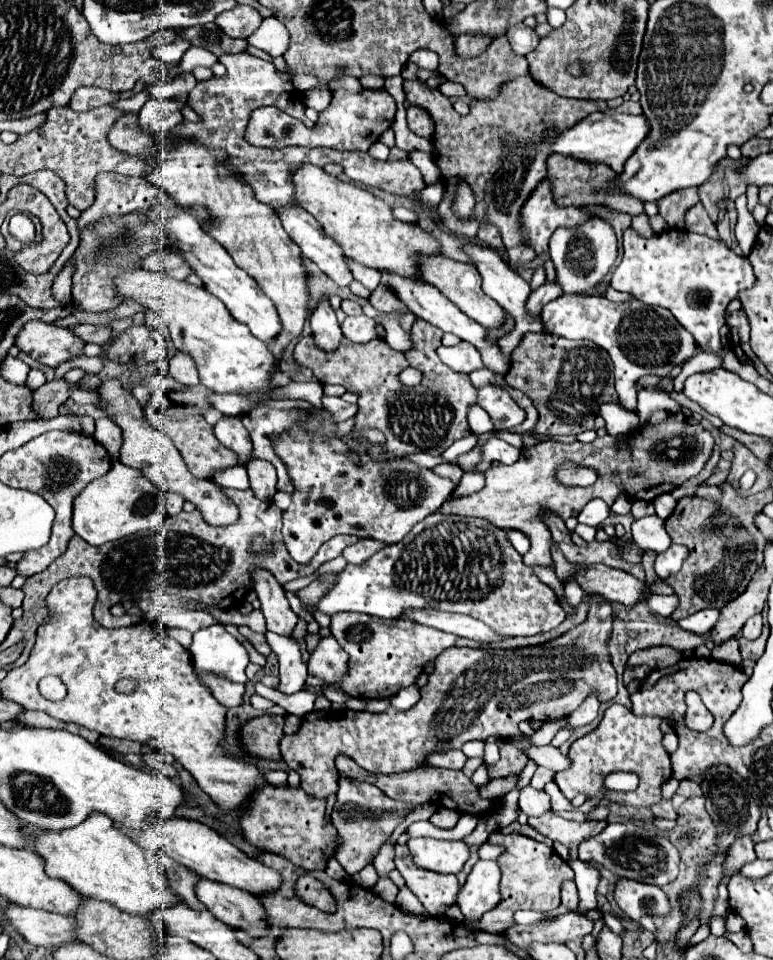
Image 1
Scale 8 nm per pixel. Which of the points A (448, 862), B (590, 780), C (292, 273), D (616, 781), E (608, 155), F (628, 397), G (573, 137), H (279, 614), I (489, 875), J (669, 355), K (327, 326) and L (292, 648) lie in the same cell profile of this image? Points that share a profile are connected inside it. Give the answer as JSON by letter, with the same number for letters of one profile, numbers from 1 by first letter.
{"A":1,"B":2,"C":3,"D":4,"E":5,"F":6,"G":5,"H":7,"I":8,"J":6,"K":9,"L":10}

